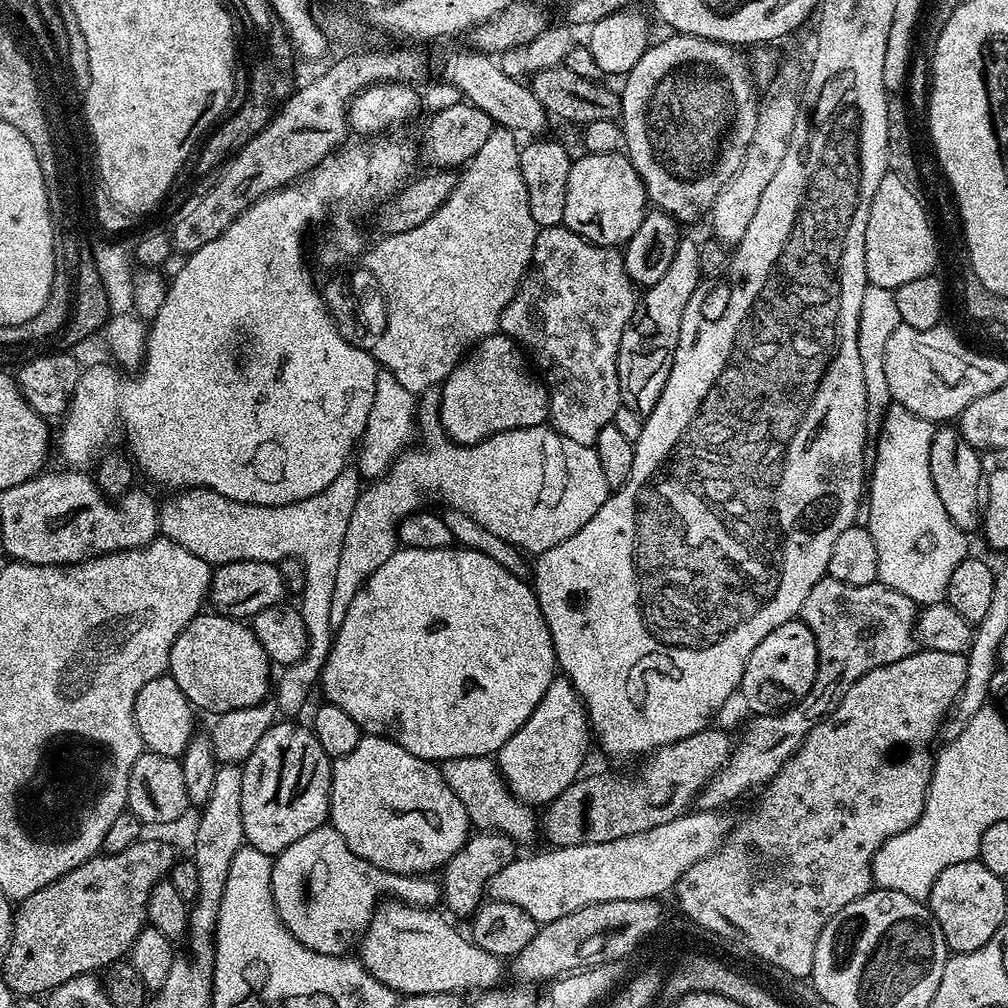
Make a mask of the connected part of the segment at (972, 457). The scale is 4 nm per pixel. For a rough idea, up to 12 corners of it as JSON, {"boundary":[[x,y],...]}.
{"boundary":[[956,426],[932,433],[930,474],[950,522],[982,524],[981,453]]}

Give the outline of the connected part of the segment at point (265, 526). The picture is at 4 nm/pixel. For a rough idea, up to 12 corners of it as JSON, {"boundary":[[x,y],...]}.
{"boundary":[[362,483],[282,506],[189,488],[159,505],[160,536],[219,566],[306,566],[307,652],[275,677],[296,718],[320,683],[330,602]]}

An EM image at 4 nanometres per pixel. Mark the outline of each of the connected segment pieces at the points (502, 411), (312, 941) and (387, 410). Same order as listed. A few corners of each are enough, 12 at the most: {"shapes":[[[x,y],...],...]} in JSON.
{"shapes":[[[487,336],[439,389],[455,444],[549,419],[515,340]],[[331,826],[273,859],[286,930],[344,956],[385,898],[435,909],[435,879],[383,872]],[[380,370],[358,442],[380,479],[418,432],[418,396]]]}

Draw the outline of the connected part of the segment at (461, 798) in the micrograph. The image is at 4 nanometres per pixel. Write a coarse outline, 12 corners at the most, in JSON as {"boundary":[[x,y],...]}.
{"boundary":[[492,756],[439,765],[477,829],[518,846],[538,816],[509,790]]}

